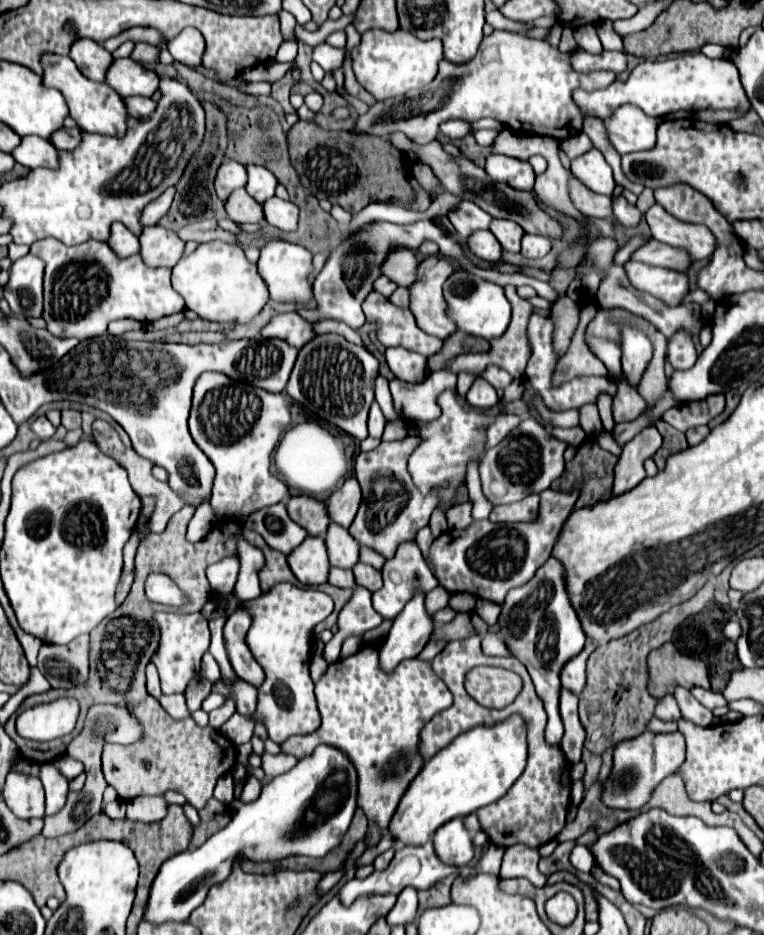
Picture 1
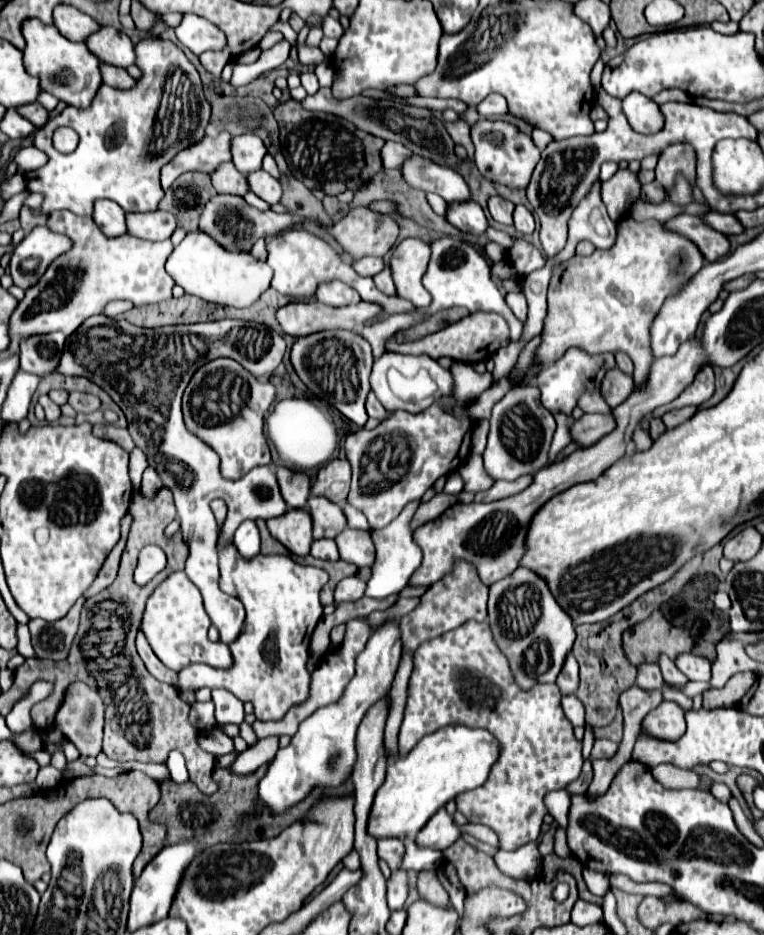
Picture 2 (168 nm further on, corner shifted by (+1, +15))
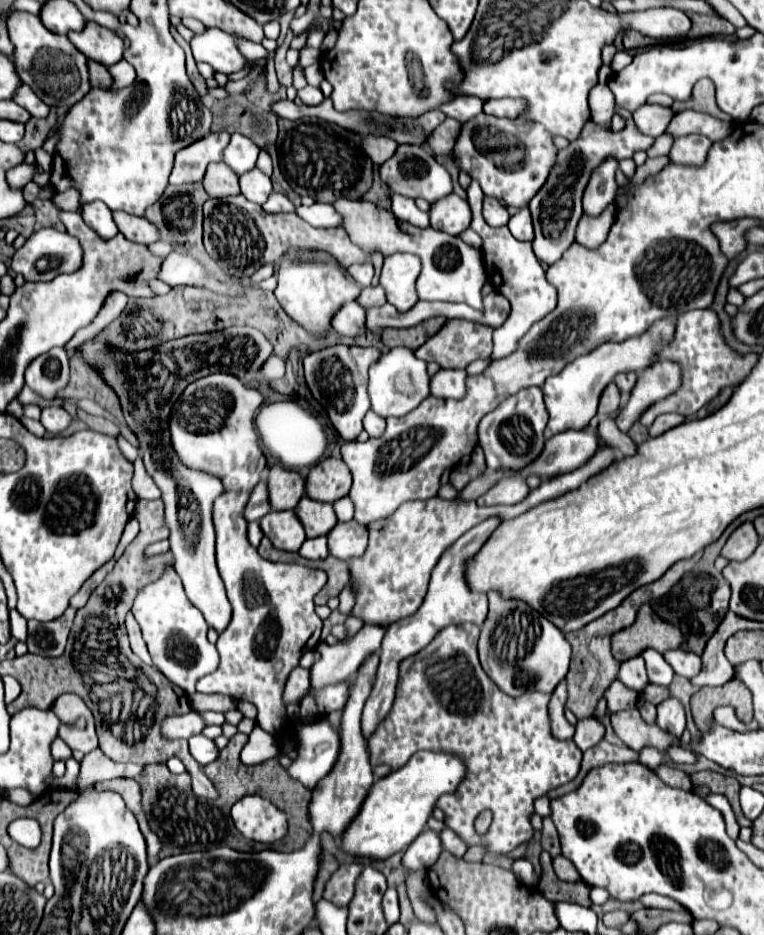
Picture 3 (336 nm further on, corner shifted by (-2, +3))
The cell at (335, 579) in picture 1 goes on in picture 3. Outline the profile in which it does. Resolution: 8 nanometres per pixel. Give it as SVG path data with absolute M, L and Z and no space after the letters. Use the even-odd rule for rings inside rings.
M314 537L314 539L306 539L300 545L298 551L302 557L306 559L326 559L328 557L328 547L326 547L326 537Z

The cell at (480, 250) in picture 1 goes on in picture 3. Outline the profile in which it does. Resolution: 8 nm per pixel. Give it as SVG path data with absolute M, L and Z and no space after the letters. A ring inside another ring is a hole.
M450 193L448 197L434 201L430 205L428 215L432 229L440 229L450 235L458 235L470 227L470 207L456 193Z

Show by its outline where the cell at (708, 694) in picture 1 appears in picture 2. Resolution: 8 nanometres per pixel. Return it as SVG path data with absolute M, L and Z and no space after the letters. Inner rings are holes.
M685 653L675 659L675 665L681 673L687 675L689 681L709 681L711 679L711 663L693 653Z

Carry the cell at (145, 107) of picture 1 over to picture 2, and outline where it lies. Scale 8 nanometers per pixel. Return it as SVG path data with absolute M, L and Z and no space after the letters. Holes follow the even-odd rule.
M101 63L101 75L105 85L111 85L115 89L133 89L137 85L137 81L125 69L113 69L113 65Z

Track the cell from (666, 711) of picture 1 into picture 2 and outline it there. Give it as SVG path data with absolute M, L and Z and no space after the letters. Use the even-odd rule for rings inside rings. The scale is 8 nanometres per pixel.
M643 665L639 667L639 673L637 673L637 685L641 689L659 689L663 691L665 689L665 681L663 681L663 675L661 675L661 669L657 665Z

